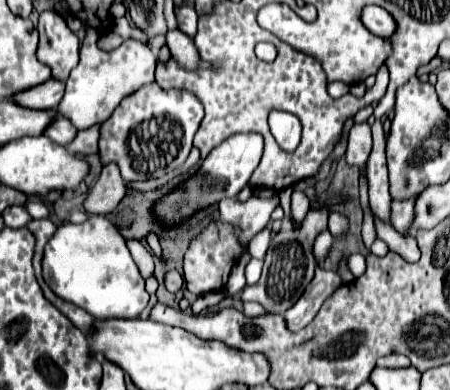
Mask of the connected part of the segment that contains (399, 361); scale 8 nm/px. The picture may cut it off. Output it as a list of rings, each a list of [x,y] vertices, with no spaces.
[[[387,355],[377,361],[377,367],[407,367],[407,365],[411,365],[411,361],[403,355]]]

